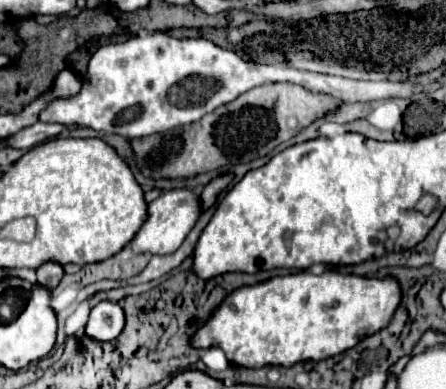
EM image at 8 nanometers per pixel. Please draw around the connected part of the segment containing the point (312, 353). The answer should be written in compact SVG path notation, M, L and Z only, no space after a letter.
M310 271L292 273L286 277L274 277L252 287L240 287L224 299L216 309L216 315L194 335L194 347L220 347L228 355L228 361L240 367L264 367L264 365L282 365L292 367L298 361L308 359L326 359L346 349L352 349L360 339L384 329L402 299L400 283L394 277L386 279L368 279L360 275L344 275L338 271L326 271L314 275Z

